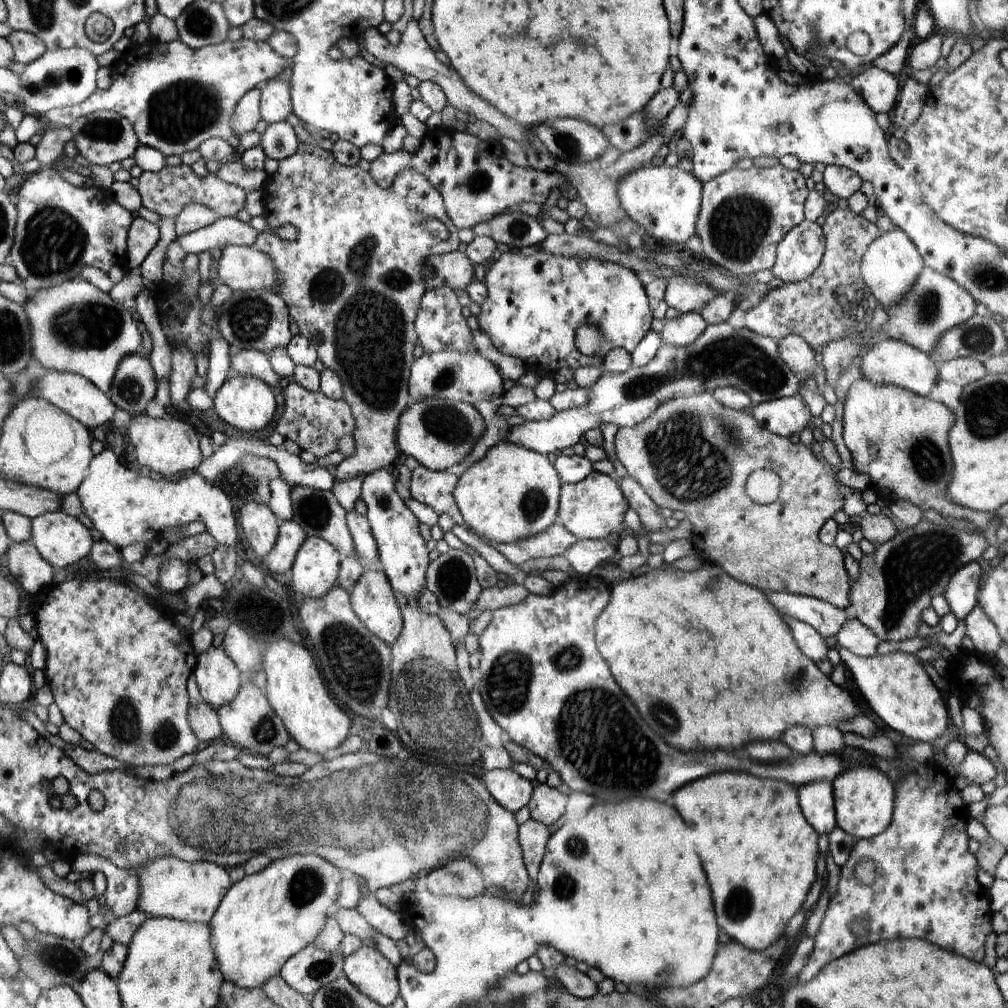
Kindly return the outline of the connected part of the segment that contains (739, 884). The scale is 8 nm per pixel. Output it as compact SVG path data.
M720 772L720 774L712 774L708 778L700 778L694 780L686 786L682 786L676 792L673 792L672 804L674 808L680 812L680 816L686 820L686 824L692 824L698 832L700 832L700 864L706 872L708 878L708 886L710 886L710 894L712 894L712 902L714 902L714 910L716 910L716 922L718 926L728 934L732 941L741 944L744 948L752 952L762 952L764 949L778 942L785 935L785 928L790 918L796 916L802 904L806 900L806 896L812 888L812 884L817 880L816 862L818 862L818 837L819 834L808 824L804 818L801 806L799 805L798 789L802 785L788 784L787 782L778 782L778 780L770 780L770 778L758 778L758 776L750 776L744 772Z

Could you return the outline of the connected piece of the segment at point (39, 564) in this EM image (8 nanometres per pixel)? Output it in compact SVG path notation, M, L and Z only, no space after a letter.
M14 542L7 549L6 558L8 570L28 595L36 597L38 592L51 587L53 566L40 556L34 543Z

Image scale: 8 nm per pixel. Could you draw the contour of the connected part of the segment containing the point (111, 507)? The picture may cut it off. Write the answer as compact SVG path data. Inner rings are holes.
M108 446L98 455L92 457L86 478L75 490L84 514L92 520L94 528L102 534L105 541L120 550L129 544L134 544L134 542L143 542L147 546L150 540L164 539L167 528L174 528L191 522L203 522L219 545L238 547L232 503L222 489L213 486L210 481L196 473L188 473L175 479L162 479L160 482L154 481L150 476L142 477L140 473L138 474L135 470L128 470Z

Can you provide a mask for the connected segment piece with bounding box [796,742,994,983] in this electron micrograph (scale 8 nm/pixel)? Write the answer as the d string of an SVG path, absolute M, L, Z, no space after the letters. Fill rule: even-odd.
M894 742L894 748L896 755L886 758L888 770L896 772L896 778L891 780L895 803L888 828L872 838L854 840L849 858L841 868L836 896L828 904L815 938L812 954L796 978L798 983L812 980L825 964L848 952L854 952L860 946L892 938L922 938L940 948L948 948L950 952L968 957L971 961L982 963L984 960L984 942L992 932L994 912L989 904L989 891L977 879L977 858L968 849L966 824L971 818L969 806L962 801L955 782L949 776L950 772L944 772L935 765L936 762L916 761L904 745ZM864 860L872 860L874 868L878 868L878 878L866 886L858 880L852 880L856 878L856 866ZM859 918L864 918L868 923L866 936L854 935L847 926L848 922Z

